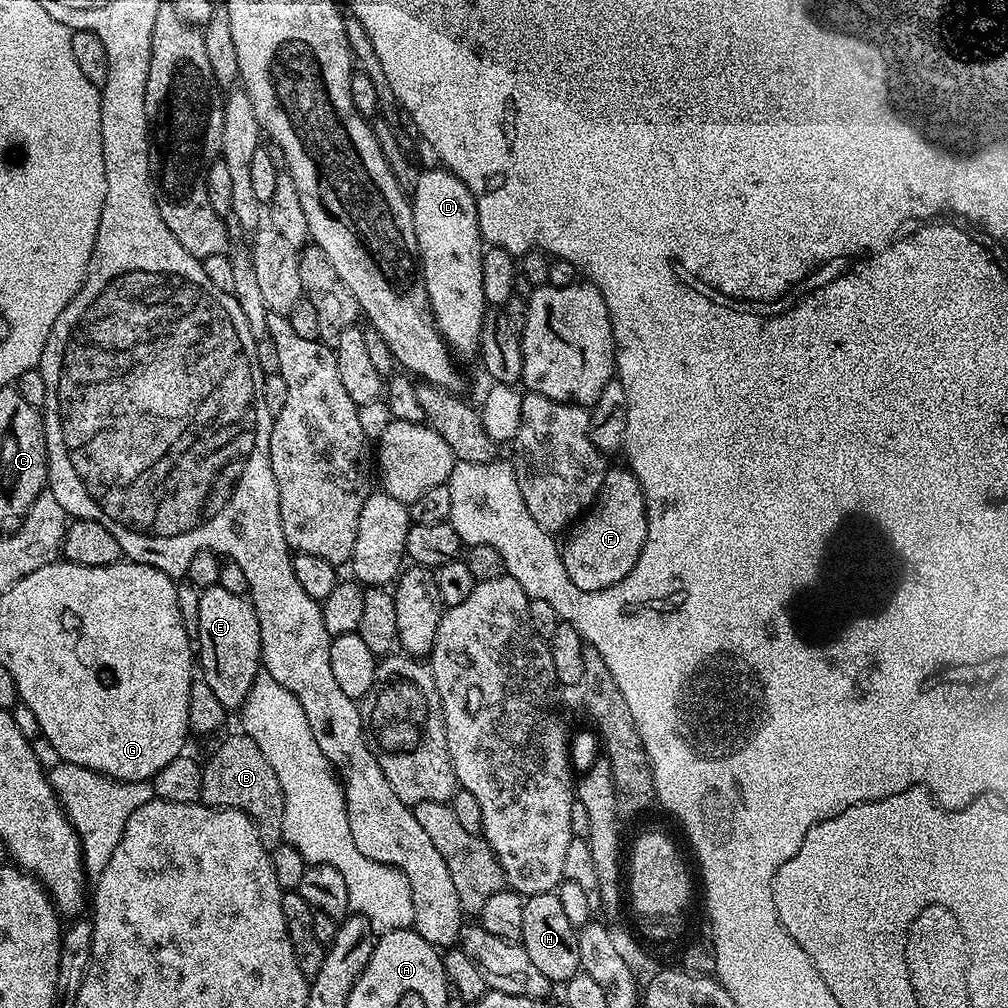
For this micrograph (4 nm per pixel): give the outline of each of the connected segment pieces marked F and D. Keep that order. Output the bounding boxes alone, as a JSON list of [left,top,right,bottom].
[[562,467,646,590],[410,166,486,357]]

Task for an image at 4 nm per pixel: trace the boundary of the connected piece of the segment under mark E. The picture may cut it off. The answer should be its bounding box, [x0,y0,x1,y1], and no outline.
[194,584,262,710]

